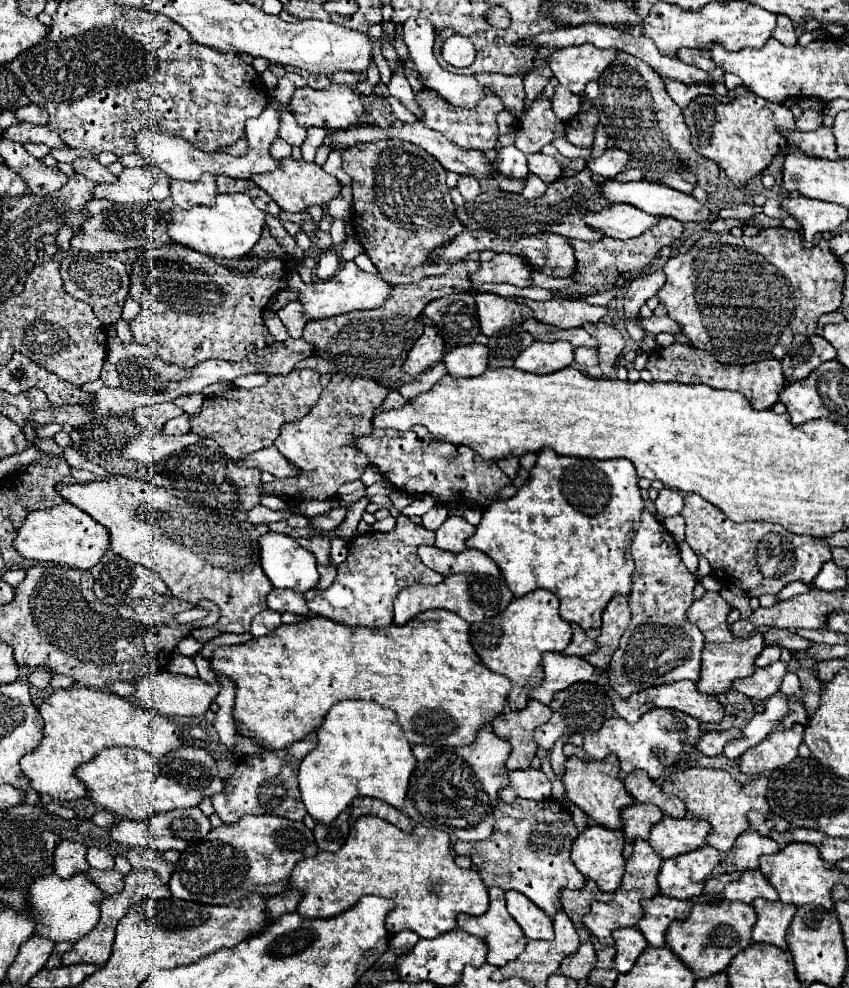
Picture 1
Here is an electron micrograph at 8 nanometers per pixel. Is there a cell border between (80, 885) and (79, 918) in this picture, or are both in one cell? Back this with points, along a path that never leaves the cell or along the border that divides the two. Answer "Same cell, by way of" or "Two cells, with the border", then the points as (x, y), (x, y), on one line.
Same cell, by way of (80, 902)

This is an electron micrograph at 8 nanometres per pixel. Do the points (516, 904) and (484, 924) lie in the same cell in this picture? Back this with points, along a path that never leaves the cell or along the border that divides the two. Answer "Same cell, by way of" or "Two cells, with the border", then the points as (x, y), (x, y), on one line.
Two cells, with the border (504, 892), (508, 914), (511, 915), (512, 920), (516, 922), (520, 930), (523, 930), (524, 936), (530, 940)

